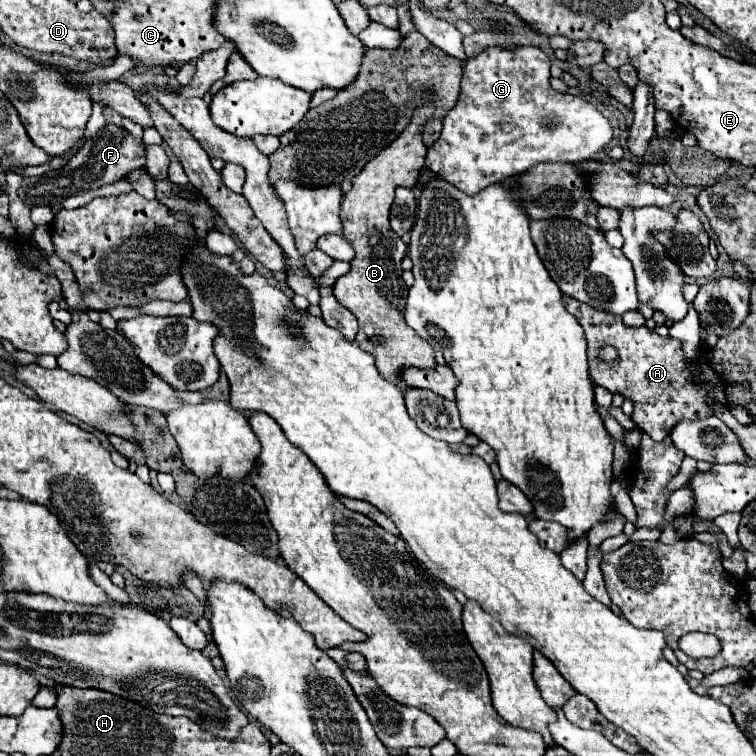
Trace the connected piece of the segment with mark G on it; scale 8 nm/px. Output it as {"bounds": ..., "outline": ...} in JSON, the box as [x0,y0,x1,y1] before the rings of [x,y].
{"bounds":[426,47,614,195],"outline":[[[490,47],[464,63],[460,97],[444,117],[438,141],[428,147],[426,169],[456,185],[464,193],[474,195],[492,183],[518,177],[538,163],[586,161],[604,151],[614,137],[610,119],[582,97],[554,91],[550,87],[550,67],[548,55],[538,47],[516,47],[516,51]]]}

